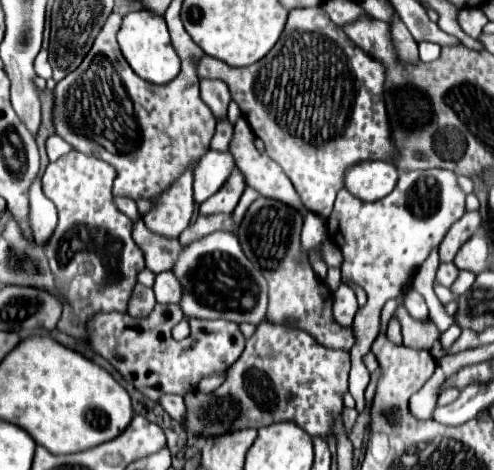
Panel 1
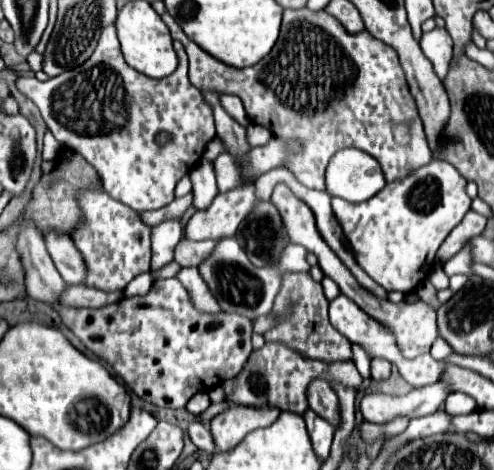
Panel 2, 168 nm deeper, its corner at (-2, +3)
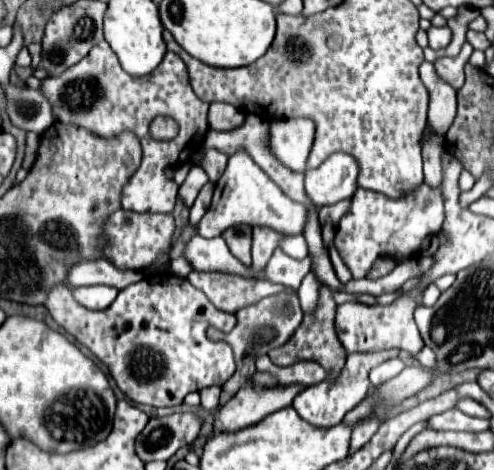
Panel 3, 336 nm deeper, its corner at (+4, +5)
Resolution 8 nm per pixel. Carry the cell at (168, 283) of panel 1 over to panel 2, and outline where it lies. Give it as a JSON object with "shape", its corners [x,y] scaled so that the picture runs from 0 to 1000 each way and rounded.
{"shape":[[[397,568],[364,572],[356,594],[364,594],[364,602],[381,619],[381,628],[385,628],[389,645],[401,653],[401,662],[413,662],[413,666],[441,666],[445,662],[437,636],[421,619],[421,606],[409,598],[409,589],[405,589]]]}

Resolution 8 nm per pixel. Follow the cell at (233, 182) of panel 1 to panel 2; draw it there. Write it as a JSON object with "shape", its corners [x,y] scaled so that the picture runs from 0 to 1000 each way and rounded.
{"shape":[[[551,291],[543,309],[514,313],[490,338],[466,326],[445,330],[433,343],[433,364],[441,381],[441,406],[470,406],[494,389],[514,389],[530,368],[575,351],[575,334],[591,313],[583,304]]]}

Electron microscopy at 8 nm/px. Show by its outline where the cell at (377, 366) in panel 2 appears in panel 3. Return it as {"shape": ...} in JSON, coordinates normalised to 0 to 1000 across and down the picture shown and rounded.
{"shape":[[[814,764],[777,768],[777,772],[761,777],[761,781],[749,789],[749,811],[753,811],[753,819],[769,819],[769,815],[802,802],[814,785],[818,785],[818,768],[814,768]]]}

